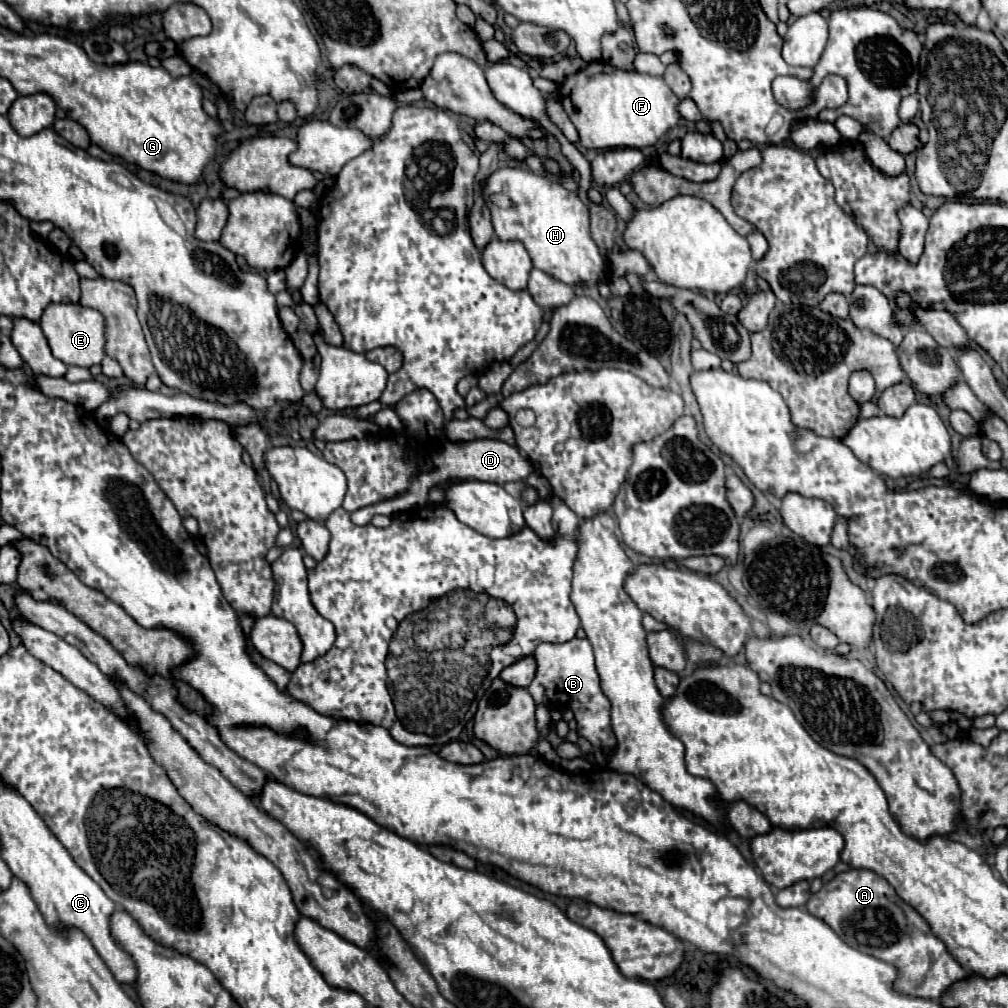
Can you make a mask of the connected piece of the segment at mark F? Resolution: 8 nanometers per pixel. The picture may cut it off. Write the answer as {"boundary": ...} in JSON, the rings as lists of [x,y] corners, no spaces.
{"boundary":[[[593,61],[569,75],[559,87],[559,101],[579,131],[587,149],[651,147],[679,121],[679,99],[665,85],[663,77],[625,71],[605,61]]]}

